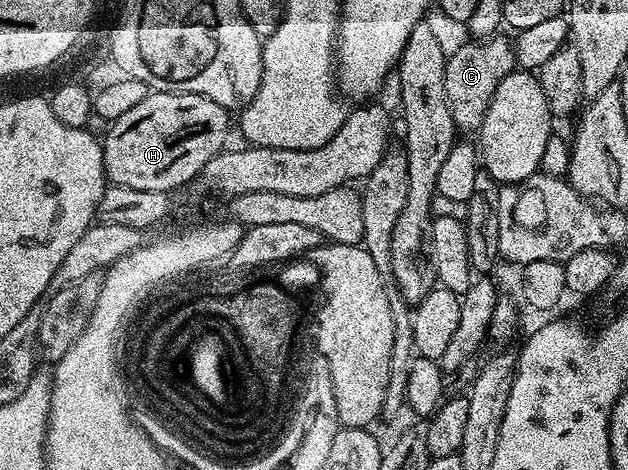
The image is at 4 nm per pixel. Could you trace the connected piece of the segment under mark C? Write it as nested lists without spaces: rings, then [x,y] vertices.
[[[499,33],[488,39],[469,41],[470,43],[464,44],[463,47],[449,52],[444,69],[444,93],[448,93],[448,109],[452,111],[452,121],[459,132],[475,131],[478,133],[483,130],[482,122],[488,113],[488,105],[492,105],[492,93],[496,93],[496,85],[500,85],[500,81],[504,81],[508,73],[516,70],[514,44],[509,38],[506,40],[504,36],[505,34]]]

